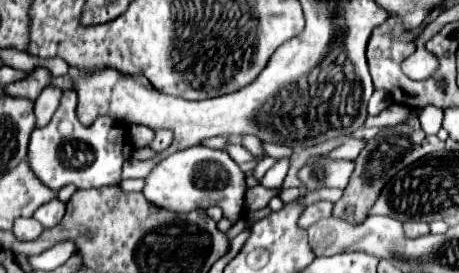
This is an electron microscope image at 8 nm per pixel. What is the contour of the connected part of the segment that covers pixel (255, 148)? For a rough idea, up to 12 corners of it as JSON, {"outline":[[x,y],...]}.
{"outline":[[244,135],[244,145],[252,155],[266,155],[262,141]]}

